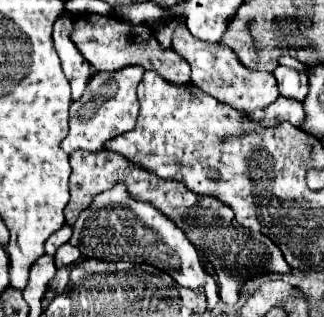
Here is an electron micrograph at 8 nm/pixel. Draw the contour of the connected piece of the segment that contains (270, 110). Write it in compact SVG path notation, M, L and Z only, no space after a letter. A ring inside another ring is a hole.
M279 98L277 102L273 102L271 106L267 106L265 110L255 110L255 112L247 112L253 120L259 120L263 126L275 126L277 122L291 122L293 126L301 126L303 124L303 102L299 100L291 100L291 98Z

